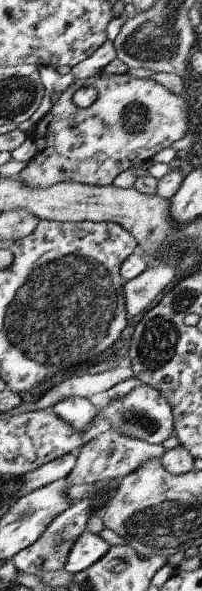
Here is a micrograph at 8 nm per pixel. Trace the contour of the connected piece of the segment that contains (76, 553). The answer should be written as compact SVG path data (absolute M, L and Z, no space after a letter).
M81 533L71 545L63 569L72 574L81 572L102 558L108 549L110 546L98 534Z

